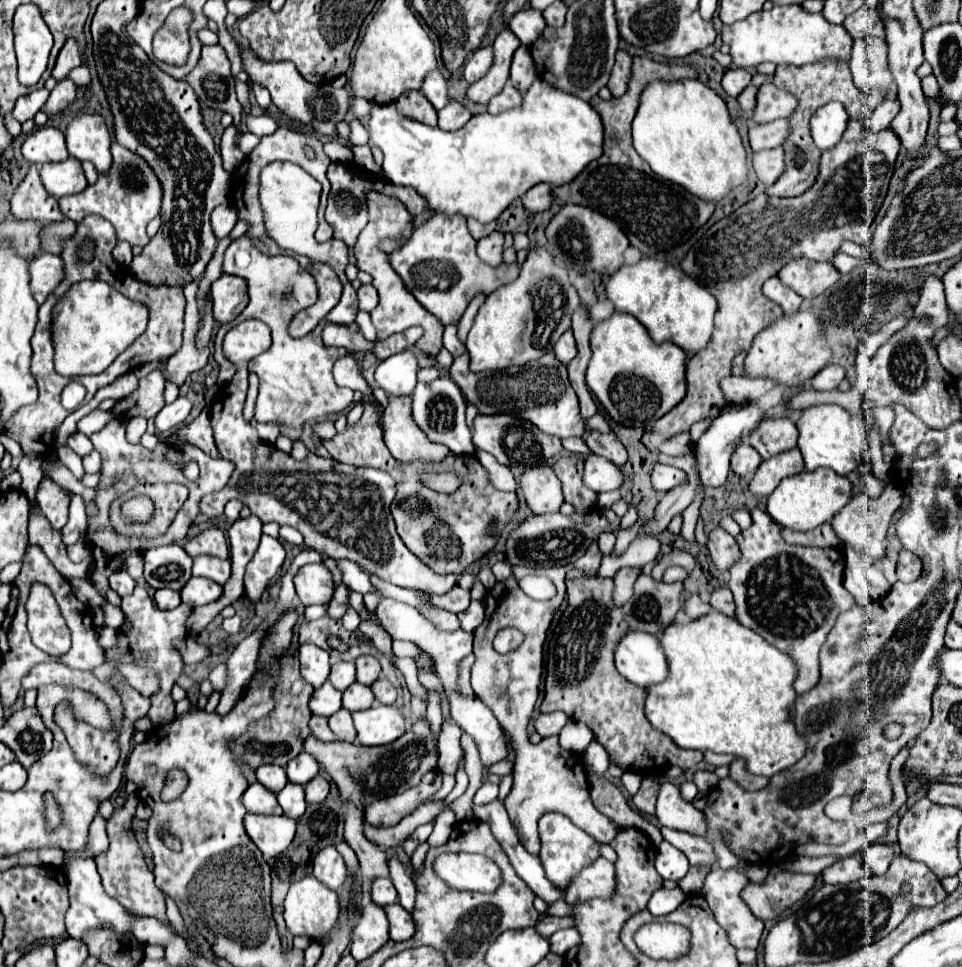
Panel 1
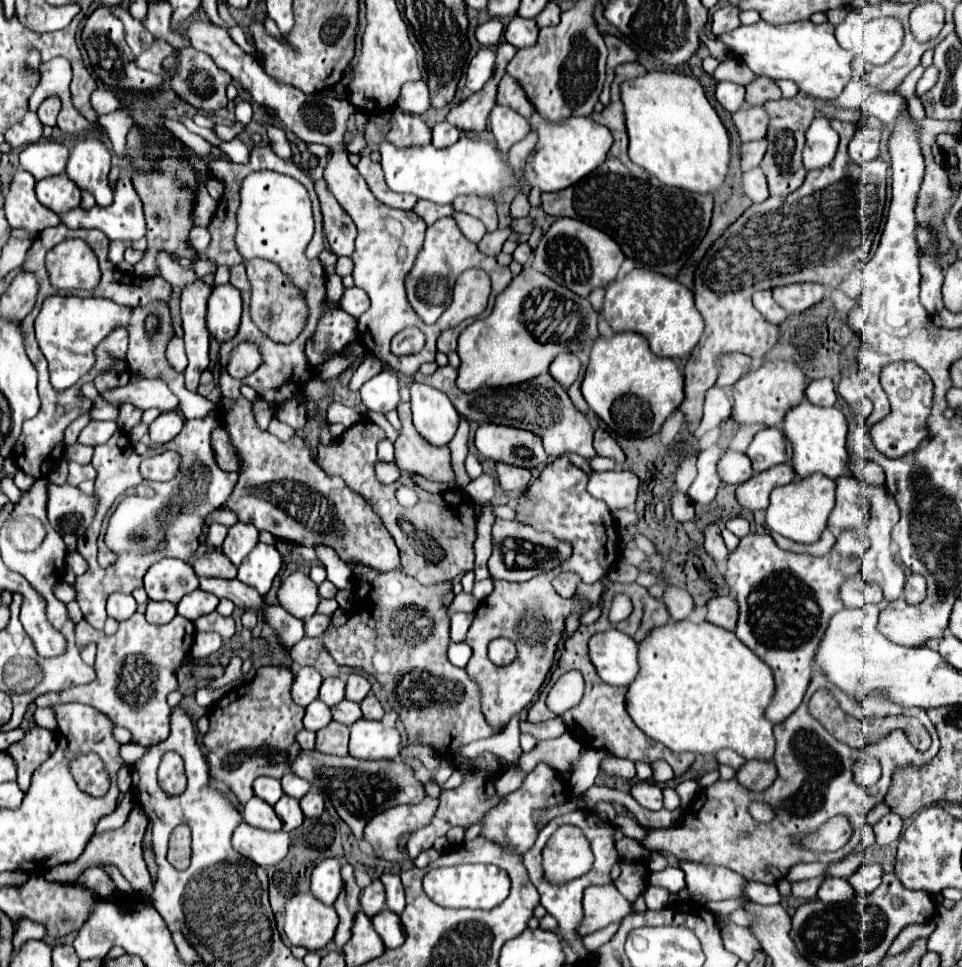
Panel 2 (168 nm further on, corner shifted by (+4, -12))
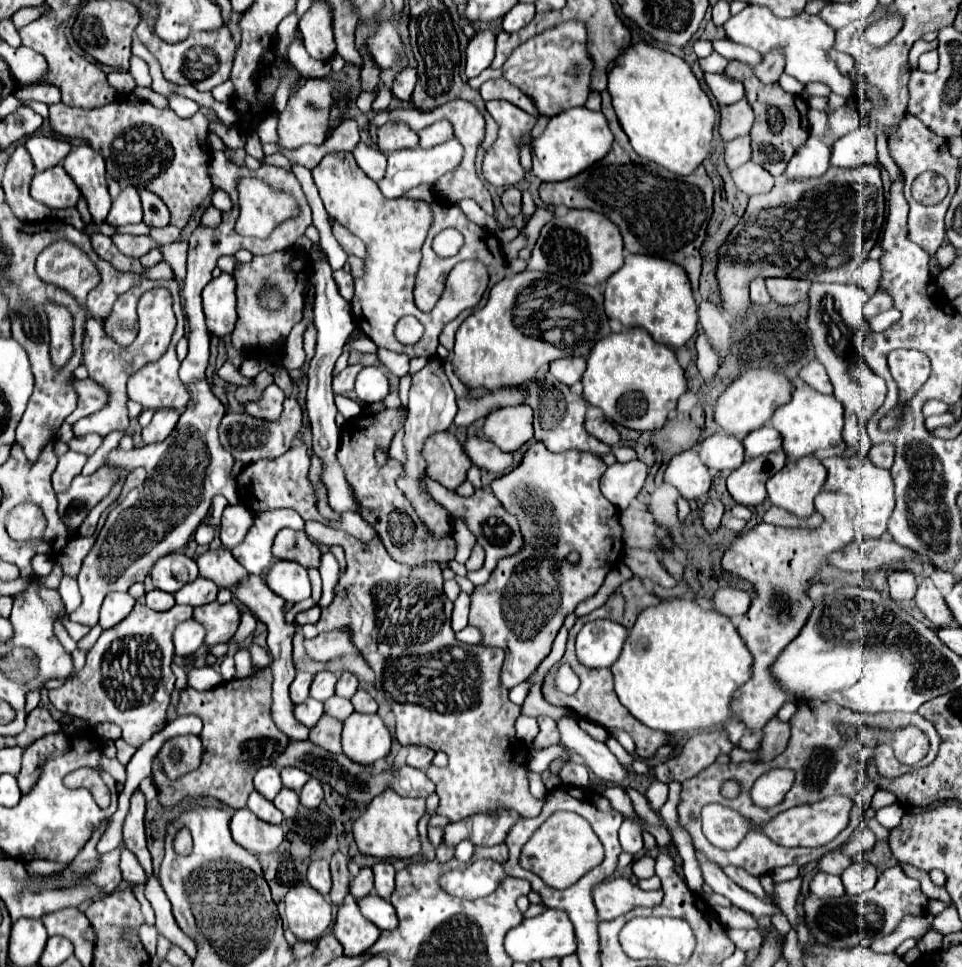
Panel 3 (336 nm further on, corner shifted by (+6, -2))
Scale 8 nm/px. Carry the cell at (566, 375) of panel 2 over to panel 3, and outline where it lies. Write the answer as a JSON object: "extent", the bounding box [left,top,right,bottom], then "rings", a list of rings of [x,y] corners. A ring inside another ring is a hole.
{"extent":[549,356,587,386],"rings":[[[569,356],[569,358],[561,358],[561,360],[551,362],[551,370],[549,370],[549,372],[551,372],[559,382],[563,382],[563,384],[567,384],[567,386],[573,386],[575,382],[581,380],[585,368],[587,368],[585,358]]]}

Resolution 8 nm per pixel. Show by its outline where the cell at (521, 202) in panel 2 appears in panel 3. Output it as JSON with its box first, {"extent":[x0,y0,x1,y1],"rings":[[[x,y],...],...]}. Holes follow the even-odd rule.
{"extent":[501,186,521,216],"rings":[[[515,186],[507,188],[501,196],[501,204],[503,204],[503,208],[507,210],[509,216],[521,214],[521,190],[515,188]]]}

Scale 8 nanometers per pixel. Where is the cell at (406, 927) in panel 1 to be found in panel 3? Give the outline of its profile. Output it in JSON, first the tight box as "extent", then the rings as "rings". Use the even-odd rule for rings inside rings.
{"extent":[357,894,397,930],"rings":[[[373,894],[367,896],[367,900],[357,900],[361,914],[373,922],[377,928],[381,930],[391,930],[397,926],[397,916],[395,916],[395,908],[389,900],[383,900],[381,896]]]}

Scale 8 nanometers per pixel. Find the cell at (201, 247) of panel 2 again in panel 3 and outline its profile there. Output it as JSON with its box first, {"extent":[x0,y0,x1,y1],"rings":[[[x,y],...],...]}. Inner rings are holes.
{"extent":[147,226,181,246],"rings":[[[165,226],[165,228],[161,228],[161,230],[157,230],[157,228],[151,228],[147,236],[149,236],[149,238],[153,238],[157,244],[165,246],[165,244],[171,244],[171,242],[179,240],[179,236],[181,236],[181,230],[179,230],[179,228],[175,228],[175,226]]]}

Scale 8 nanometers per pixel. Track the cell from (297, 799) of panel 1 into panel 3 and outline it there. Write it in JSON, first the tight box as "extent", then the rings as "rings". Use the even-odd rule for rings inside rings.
{"extent":[273,788,299,818],"rings":[[[281,788],[281,792],[275,796],[273,804],[283,812],[285,818],[291,818],[297,814],[297,808],[299,808],[299,794],[295,790],[289,790],[289,788]]]}

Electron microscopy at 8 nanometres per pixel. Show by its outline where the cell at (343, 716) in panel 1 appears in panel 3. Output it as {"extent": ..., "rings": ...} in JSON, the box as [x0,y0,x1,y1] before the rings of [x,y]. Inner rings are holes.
{"extent":[309,716,343,754],"rings":[[[321,716],[317,726],[311,728],[309,740],[331,754],[341,754],[341,726],[343,724],[339,720],[331,716]]]}

